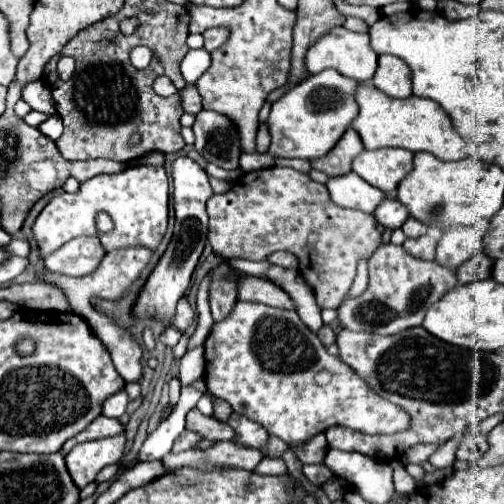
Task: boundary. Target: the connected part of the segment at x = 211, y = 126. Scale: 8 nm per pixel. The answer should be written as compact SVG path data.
M201 110L193 124L193 132L195 148L207 162L225 170L239 170L241 144L233 120L213 110Z

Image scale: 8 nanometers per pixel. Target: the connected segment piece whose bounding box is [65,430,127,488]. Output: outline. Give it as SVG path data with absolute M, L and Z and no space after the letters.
M123 430L121 434L115 434L109 438L77 444L65 458L73 482L79 488L85 488L89 482L93 482L101 468L121 460L125 442L127 442L127 436Z

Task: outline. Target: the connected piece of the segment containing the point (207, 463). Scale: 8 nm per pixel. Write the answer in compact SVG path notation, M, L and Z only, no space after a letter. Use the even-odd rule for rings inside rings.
M217 442L215 446L207 448L207 450L187 450L187 452L179 452L173 454L169 452L169 456L163 458L163 464L167 470L173 470L175 466L199 466L199 468L213 468L217 464L229 464L229 466L237 466L237 468L251 468L255 470L255 466L261 462L263 454L257 448L249 448L243 444L235 444L235 442Z

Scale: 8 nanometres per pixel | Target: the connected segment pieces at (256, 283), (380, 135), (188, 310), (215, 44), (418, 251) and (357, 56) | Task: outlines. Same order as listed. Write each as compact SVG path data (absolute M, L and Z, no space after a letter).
M245 276L239 280L239 296L237 298L283 308L283 310L295 310L293 300L289 298L289 294L285 294L283 288L279 288L271 280L263 280L257 276Z
M361 84L361 88L357 88L357 104L361 112L351 126L353 130L359 132L367 150L377 150L385 146L405 148L411 152L423 150L423 152L431 152L439 160L461 160L469 156L467 140L455 132L445 110L433 100L425 100L417 96L397 100L397 98L389 98L371 84Z
M183 296L179 302L177 302L177 314L175 314L175 328L185 332L191 324L195 322L195 310L191 308L187 296Z
M209 28L203 32L203 36L205 36L205 50L213 52L229 38L229 28Z
M419 236L419 238L407 238L403 242L403 248L421 260L433 260L435 256L435 246L437 242L431 236Z
M339 26L339 28L333 28L333 32L323 36L321 40L317 40L315 46L309 48L309 52L305 56L305 66L307 66L309 74L319 74L325 68L333 68L343 76L355 78L359 82L367 82L373 78L373 74L377 70L377 52L369 44L369 34L351 32L343 26Z

